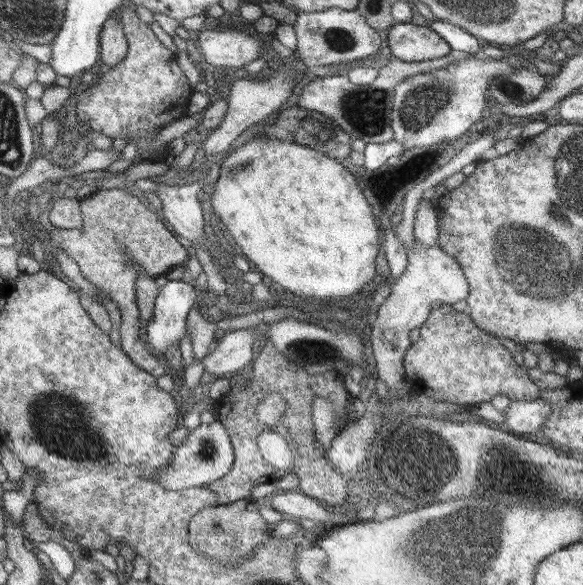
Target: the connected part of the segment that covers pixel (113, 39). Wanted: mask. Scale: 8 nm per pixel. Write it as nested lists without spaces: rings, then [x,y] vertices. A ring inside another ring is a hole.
[[[115,17],[104,21],[100,31],[100,46],[100,58],[105,65],[113,67],[127,55],[127,37],[122,23]]]

